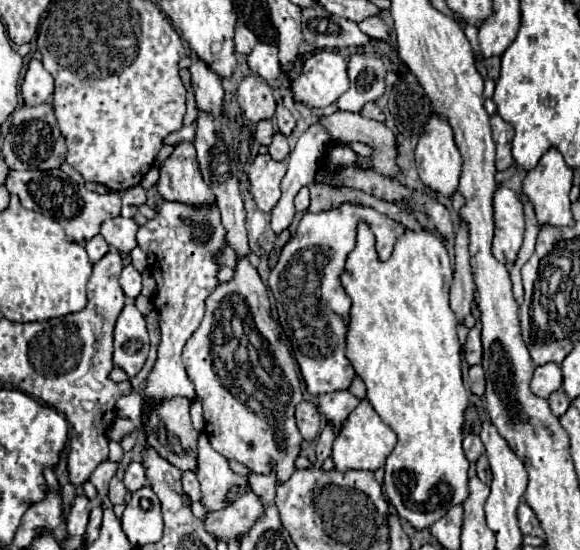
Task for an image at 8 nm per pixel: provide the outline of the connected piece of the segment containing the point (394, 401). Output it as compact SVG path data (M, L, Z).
M359 224L359 228L357 228L357 246L347 258L341 282L343 282L345 292L353 300L349 332L347 332L347 358L351 360L351 366L363 378L363 382L367 386L367 400L371 402L375 412L381 416L381 420L387 426L391 426L391 430L399 436L399 442L397 442L395 450L387 456L387 462L385 462L385 480L383 480L385 498L397 510L397 514L401 518L405 518L415 530L431 528L439 518L443 518L447 514L449 508L461 504L467 498L467 468L469 468L469 460L465 458L465 452L463 452L463 446L461 446L461 442L463 442L463 418L465 418L465 410L469 406L469 398L467 398L467 390L463 388L463 380L461 380L461 344L459 344L459 338L457 338L457 318L455 318L455 314L449 306L449 288L451 288L451 282L453 282L453 268L451 268L447 250L441 242L441 236L437 236L437 234L431 234L427 230L421 230L419 234L415 234L413 230L405 230L405 234L397 240L391 258L387 262L379 262L377 252L375 252L373 232L369 230L367 224Z

